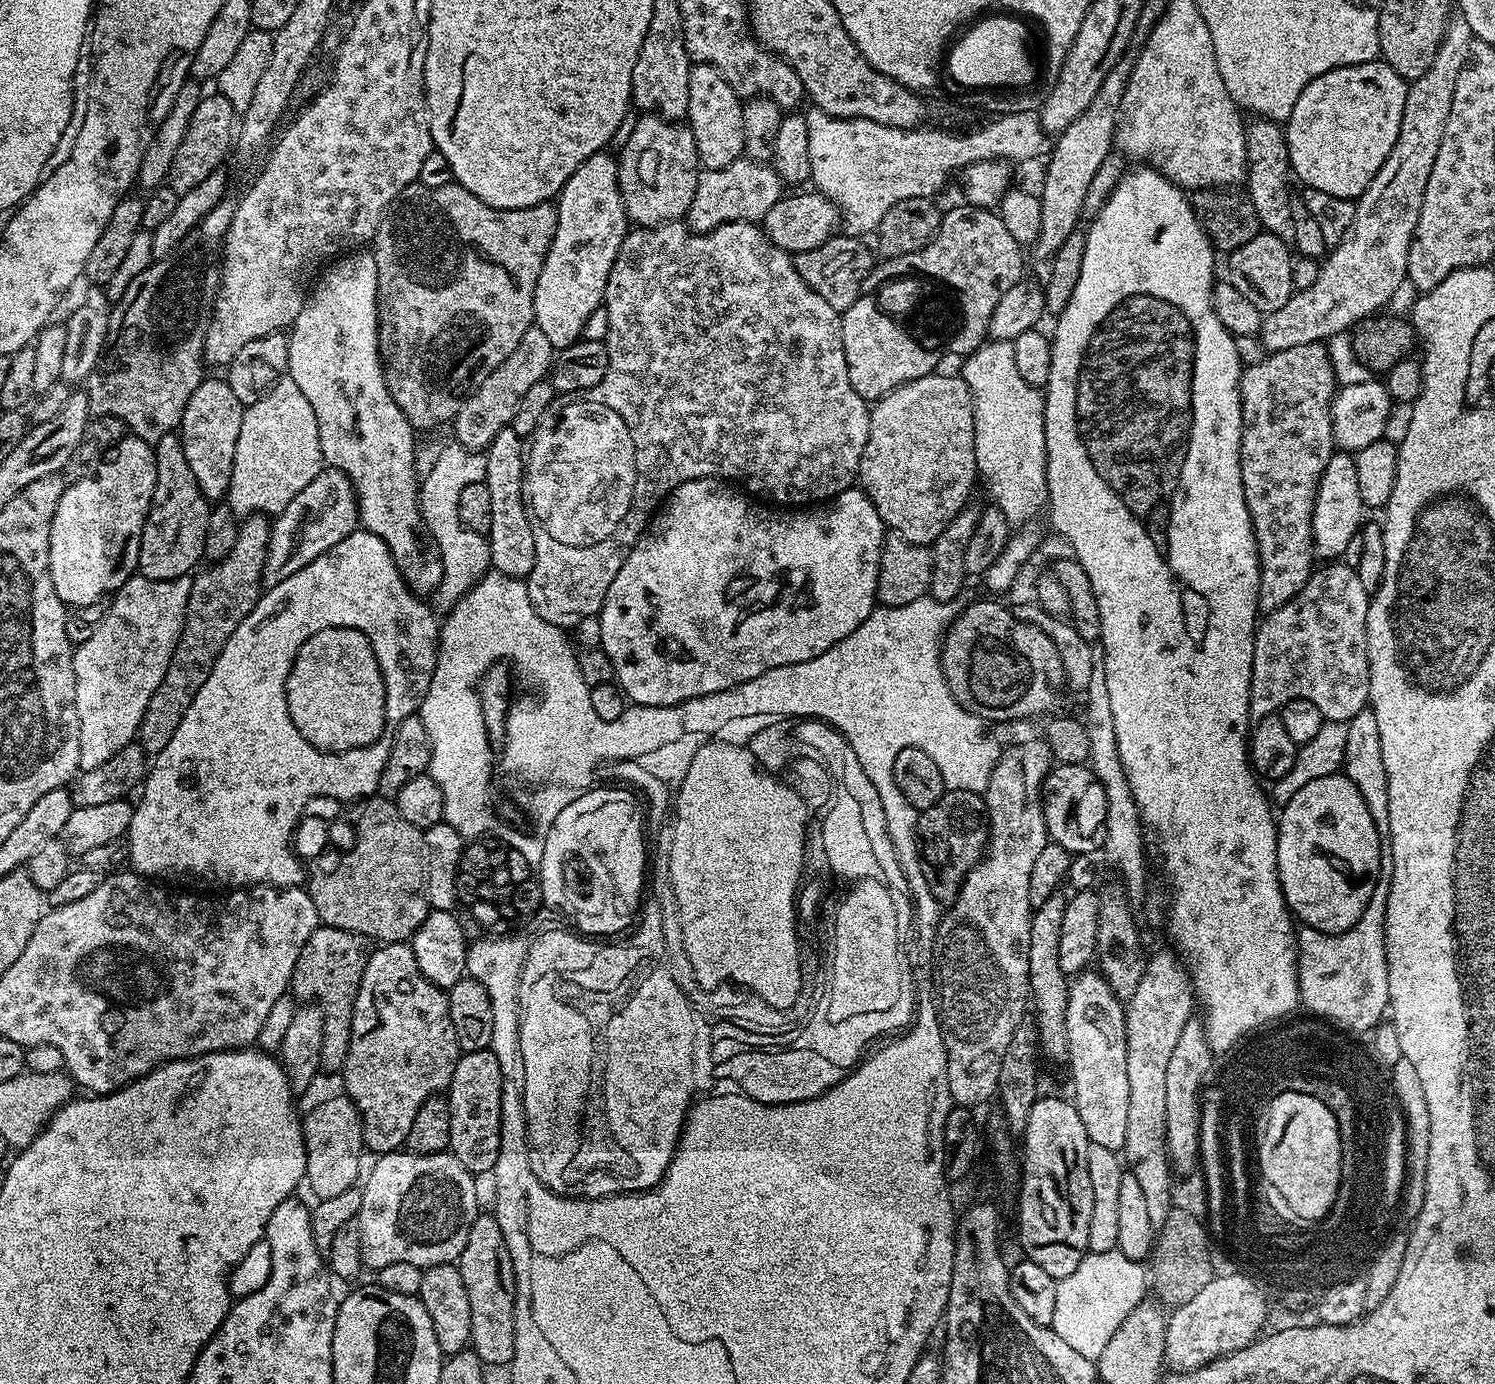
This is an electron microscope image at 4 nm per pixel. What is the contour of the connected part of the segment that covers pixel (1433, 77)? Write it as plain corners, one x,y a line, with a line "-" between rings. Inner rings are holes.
1463,18
1449,19
1448,28
1438,46
1438,54
1434,54
1434,62
1430,62
1430,70
1426,70
1422,78
1413,80
1408,85
1406,110
1402,110
1398,142
1394,142
1394,150
1390,150
1386,162
1382,162
1370,186
1366,186
1366,190
1355,201
1354,222
1350,222
1340,245
1323,257
1314,286
1301,292
1293,291
1282,310
1267,313
1261,319
1258,339
1265,353
1290,350
1294,346
1319,344
1329,341
1332,336
1347,333
1359,322
1375,317
1379,313
1376,311
1400,287
1405,287
1410,242
1418,226
1418,214
1422,214
1422,194
1426,194
1426,182
1430,182
1430,170
1434,170
1434,158
1438,158
1438,146
1442,146
1442,130
1446,130
1450,102
1454,102
1454,85
1458,82
1458,74
1462,74
1462,70
1468,65
1473,39
1470,26

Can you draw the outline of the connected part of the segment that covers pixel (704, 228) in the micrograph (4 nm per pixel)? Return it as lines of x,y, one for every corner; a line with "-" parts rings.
741,158
730,162
725,168
710,168
701,171
698,190
694,190
694,202
686,223
694,232
709,232
723,224
747,220
763,221
764,215
785,195
786,185
771,163

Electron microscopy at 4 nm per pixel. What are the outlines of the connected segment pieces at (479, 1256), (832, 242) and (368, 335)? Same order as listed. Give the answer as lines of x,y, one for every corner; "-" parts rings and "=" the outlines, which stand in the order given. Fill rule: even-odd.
477,1215
474,1226
470,1226
470,1238
462,1246
458,1261
466,1295
470,1298
470,1347
478,1354
485,1366
492,1364
511,1365
514,1358
514,1306
516,1305
516,1275
510,1250
506,1250
506,1238
502,1238
502,1226
498,1226
495,1215
=
837,234
822,242
822,246
814,246
814,250
798,252
794,256
802,282
806,282
810,290
822,294
822,298
826,298
826,302
830,302
830,306
841,314
860,299
862,282
874,263
873,249
868,249
864,242
854,236
=
352,250
333,259
311,285
308,298
304,301
304,309
292,323
288,336
287,375
294,382
294,386
298,386
302,394
306,394
306,402
314,406
314,418
318,422
318,438
325,465
345,472
352,479
363,531
372,532
382,538
382,542
386,542
398,570
404,575
405,582
413,592
432,594
440,585
444,571
440,551
436,549
420,513
421,481
418,479
418,472
416,476
417,433
411,422
402,414
402,410
398,410
384,381
376,310
377,286
378,266
371,251

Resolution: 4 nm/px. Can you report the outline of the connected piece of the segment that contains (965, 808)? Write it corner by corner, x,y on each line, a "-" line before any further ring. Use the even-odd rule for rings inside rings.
970,790
945,791
934,806
916,817
916,850
920,854
926,886
937,905
950,906
976,864
981,863
988,846
988,807
983,795

